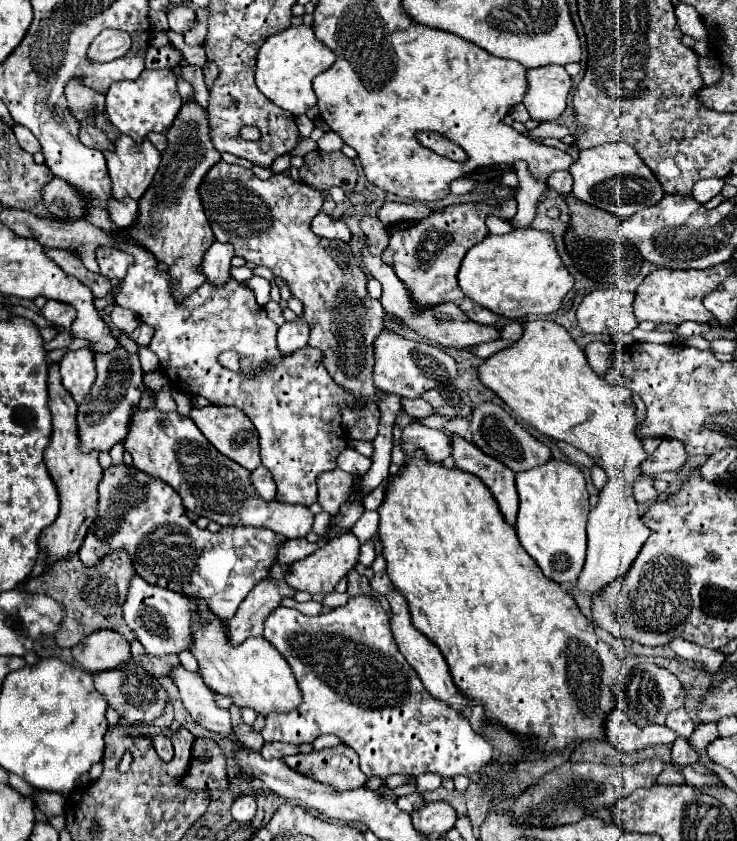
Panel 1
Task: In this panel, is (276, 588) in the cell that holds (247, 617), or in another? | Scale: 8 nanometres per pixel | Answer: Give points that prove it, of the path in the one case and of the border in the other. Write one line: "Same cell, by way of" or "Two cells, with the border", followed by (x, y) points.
Same cell, by way of (257, 601)

